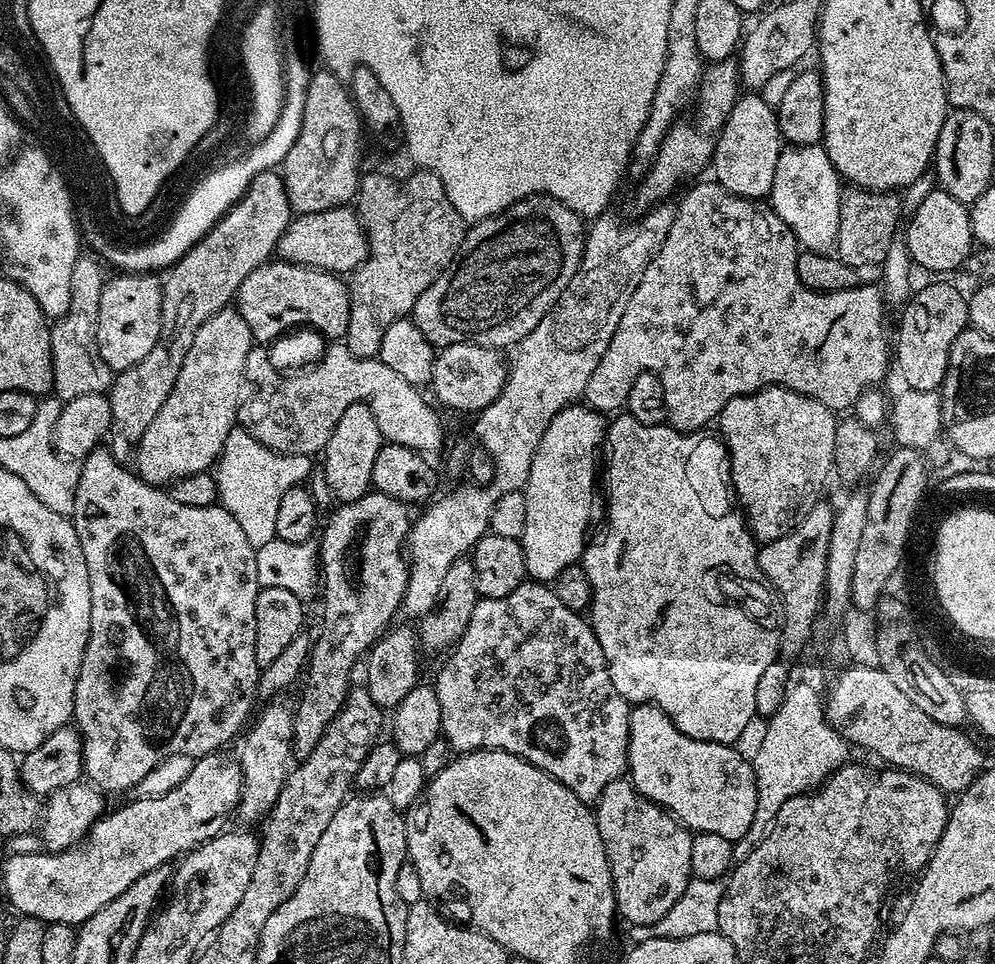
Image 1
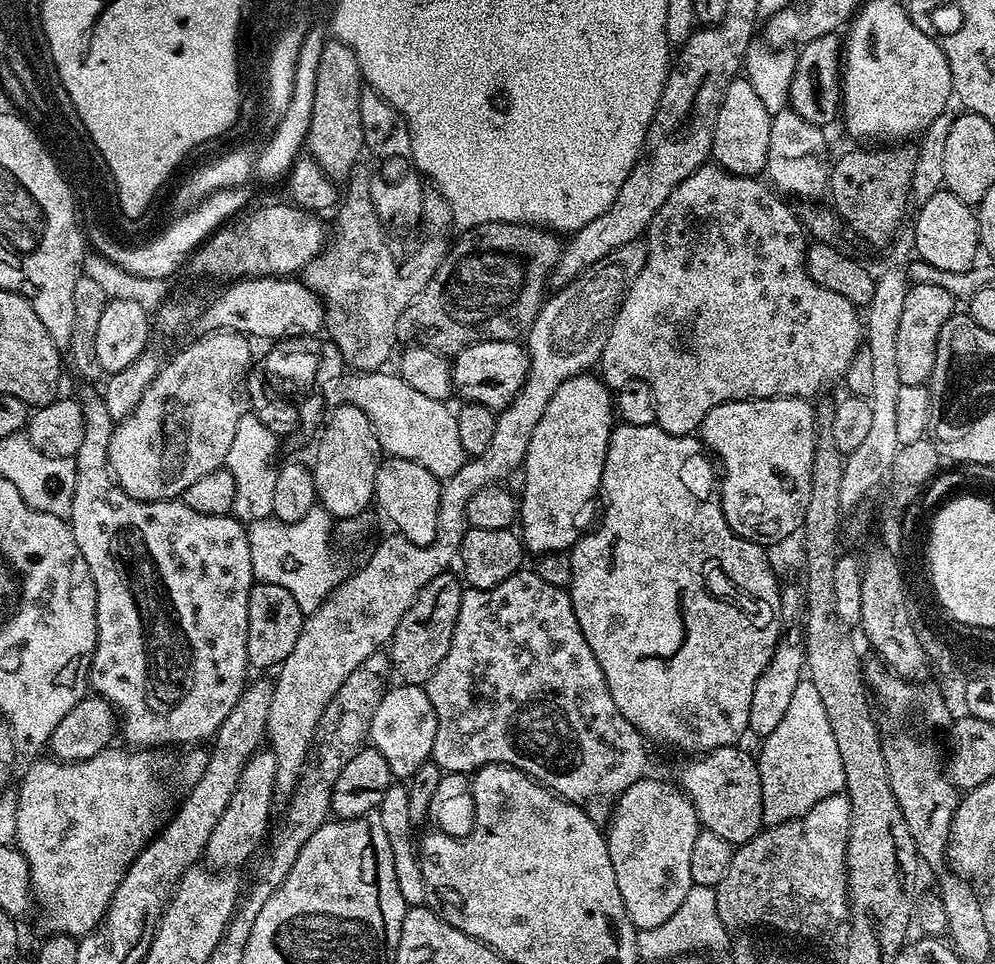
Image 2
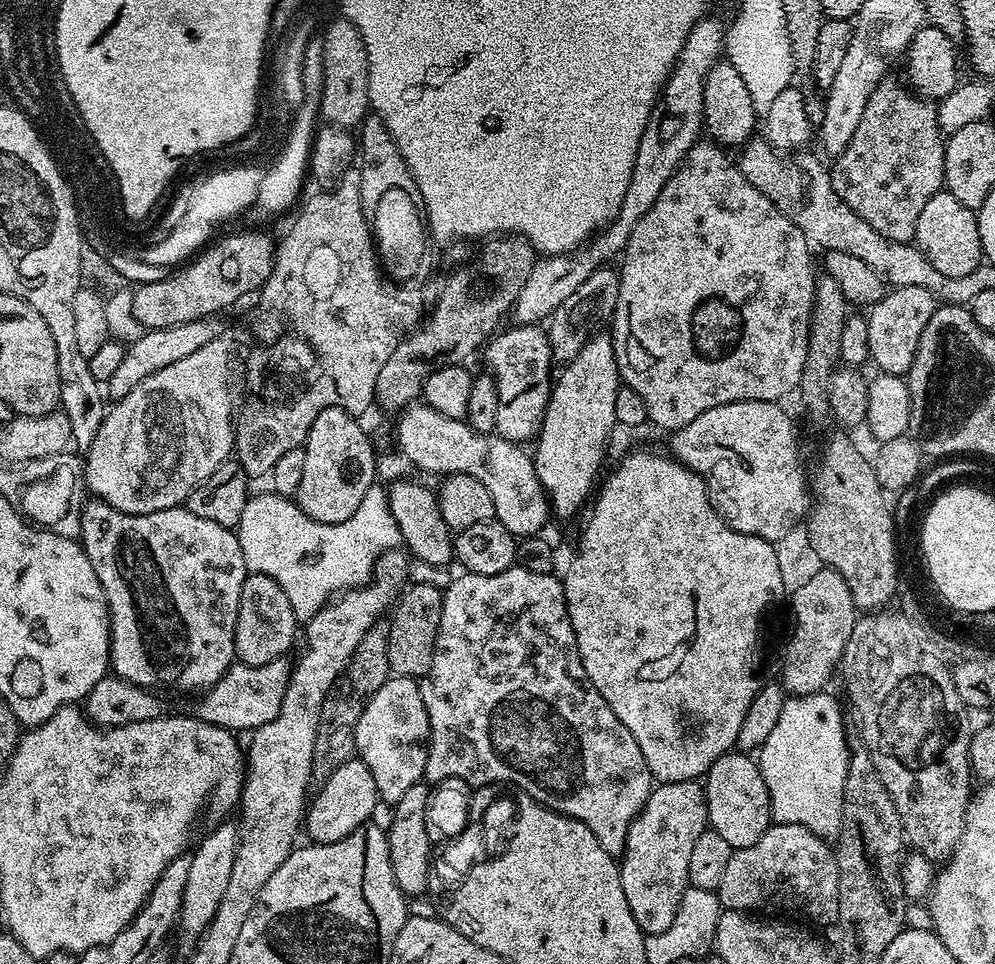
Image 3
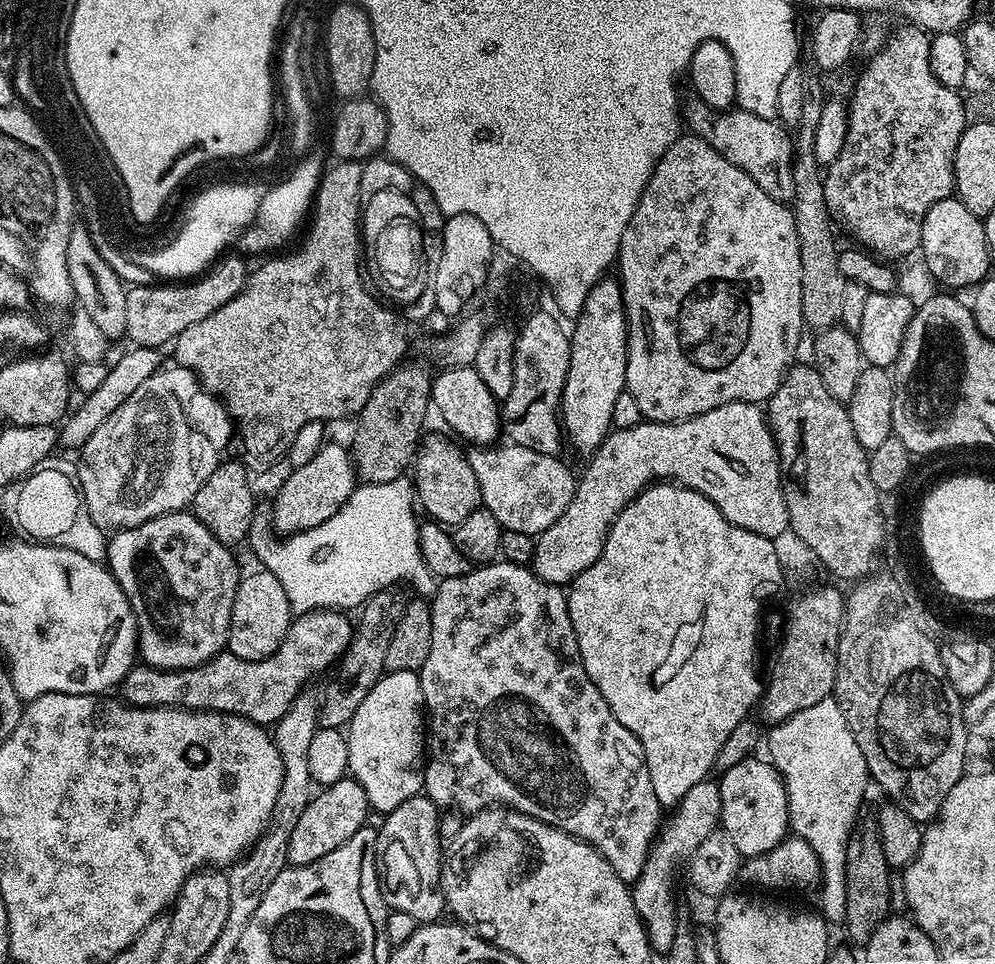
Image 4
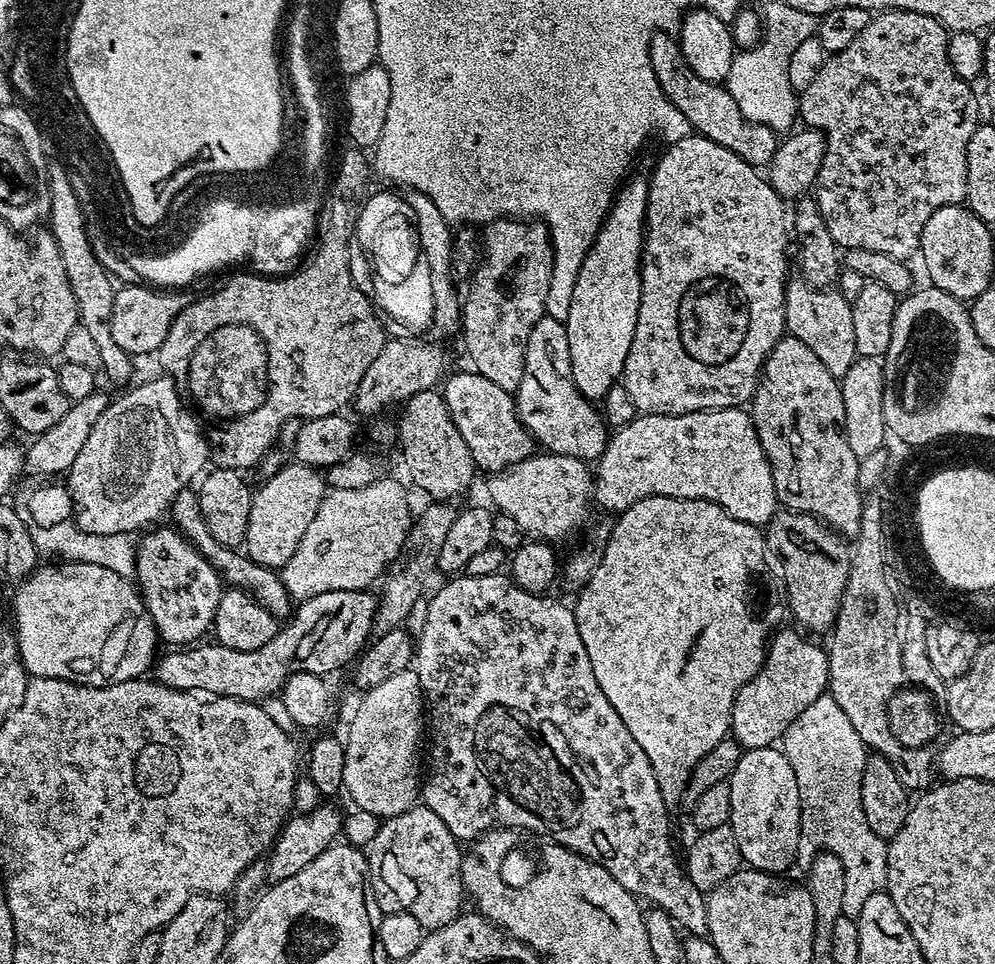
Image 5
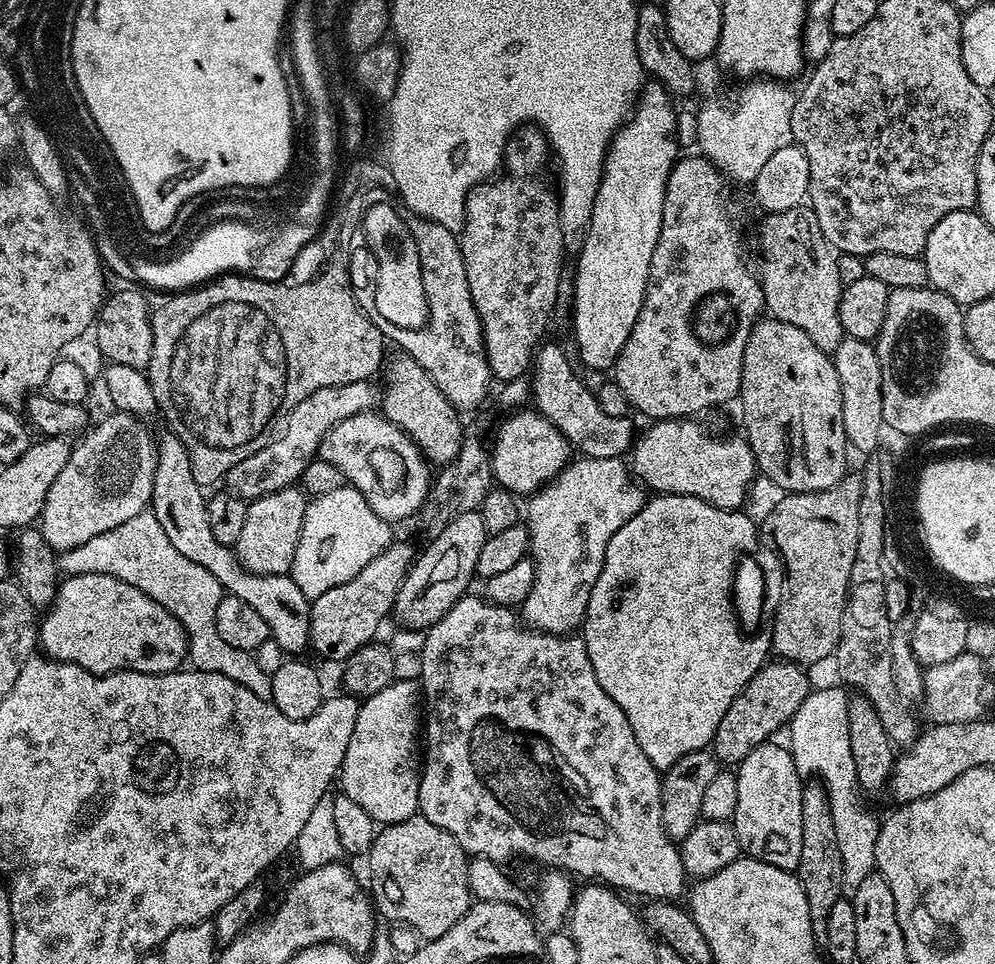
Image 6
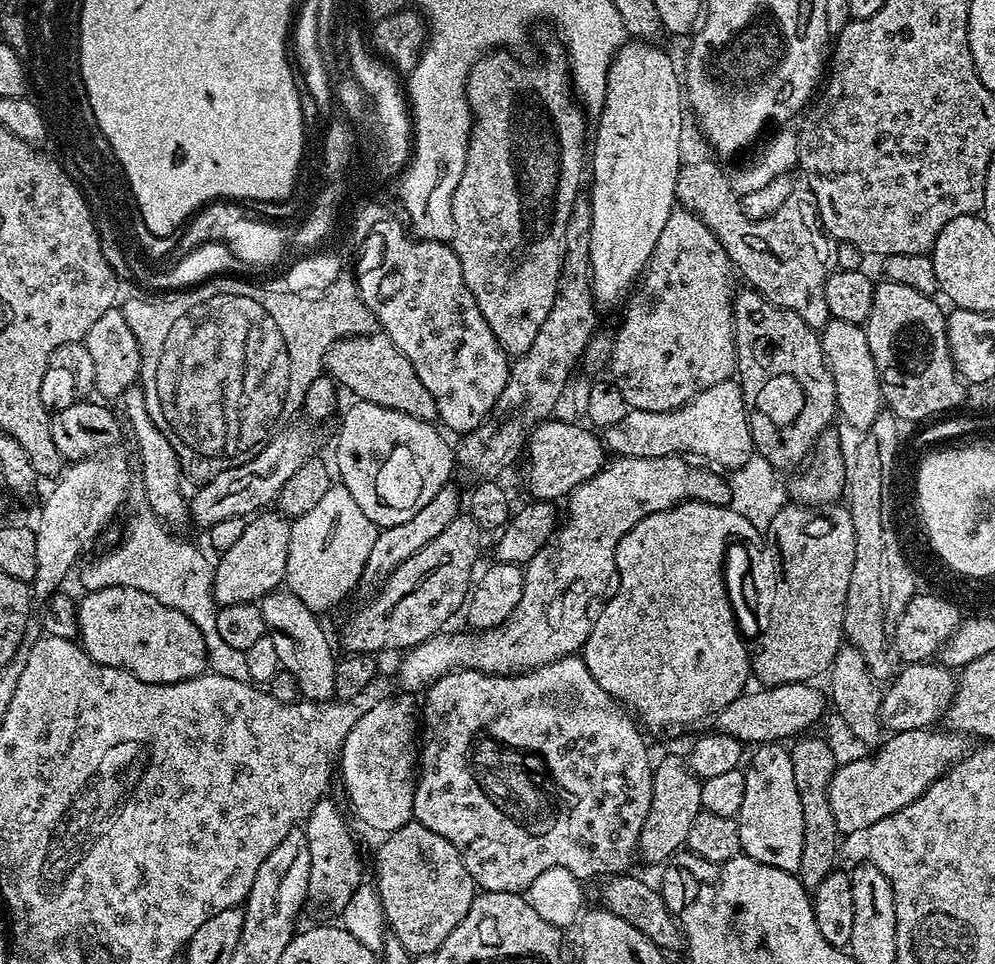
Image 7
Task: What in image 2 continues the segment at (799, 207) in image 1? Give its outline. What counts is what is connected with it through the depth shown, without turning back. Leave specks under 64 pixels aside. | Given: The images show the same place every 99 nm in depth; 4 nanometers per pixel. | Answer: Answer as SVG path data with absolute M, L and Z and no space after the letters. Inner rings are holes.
M791 107L782 109L772 117L770 126L770 150L768 167L771 187L777 193L789 192L792 196L812 196L815 192L824 192L828 187L830 159L828 160L828 140L825 129L806 122Z

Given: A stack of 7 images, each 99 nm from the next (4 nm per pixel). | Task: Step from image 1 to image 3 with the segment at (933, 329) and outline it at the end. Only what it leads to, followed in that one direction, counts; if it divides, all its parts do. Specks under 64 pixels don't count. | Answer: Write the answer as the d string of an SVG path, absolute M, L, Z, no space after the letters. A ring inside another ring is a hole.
M902 286L901 288L893 287L889 290L886 295L877 303L871 305L867 309L866 319L868 321L868 333L870 334L870 346L868 347L868 354L871 360L871 363L876 363L881 373L886 376L903 376L907 377L910 366L914 362L914 354L918 350L918 338L922 338L922 330L926 330L926 322L930 322L930 316L934 314L934 310L938 306L938 301L935 296L930 294L930 290L922 290L922 286Z

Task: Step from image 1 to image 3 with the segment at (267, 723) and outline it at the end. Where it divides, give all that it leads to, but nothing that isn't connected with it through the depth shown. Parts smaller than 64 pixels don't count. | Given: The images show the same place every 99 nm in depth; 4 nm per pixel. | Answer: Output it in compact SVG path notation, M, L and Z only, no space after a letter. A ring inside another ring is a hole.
M222 822L200 845L195 845L191 853L190 874L186 874L186 890L182 894L182 906L178 921L178 932L186 939L196 942L208 931L208 923L218 914L218 904L222 902L222 894L226 894L226 885L230 882L230 869L234 866L236 851L240 845L241 829L232 824Z

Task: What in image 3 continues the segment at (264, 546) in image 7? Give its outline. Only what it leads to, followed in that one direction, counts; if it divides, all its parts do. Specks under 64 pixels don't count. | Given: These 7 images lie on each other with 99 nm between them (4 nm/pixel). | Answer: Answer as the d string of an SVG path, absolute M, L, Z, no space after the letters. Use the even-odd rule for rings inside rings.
M330 406L322 410L308 428L302 445L306 466L302 469L302 482L298 482L294 499L296 505L314 522L346 522L346 518L358 510L362 498L366 498L366 490L377 483L376 452L360 422L346 410Z

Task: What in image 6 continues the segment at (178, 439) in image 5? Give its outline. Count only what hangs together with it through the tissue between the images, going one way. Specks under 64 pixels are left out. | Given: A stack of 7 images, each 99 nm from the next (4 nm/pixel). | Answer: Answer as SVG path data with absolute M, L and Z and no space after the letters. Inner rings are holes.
M117 411L111 415L101 424L93 423L75 441L66 466L62 466L62 474L54 478L54 486L46 494L38 527L57 554L112 531L151 505L157 437L154 432L152 436L139 416Z

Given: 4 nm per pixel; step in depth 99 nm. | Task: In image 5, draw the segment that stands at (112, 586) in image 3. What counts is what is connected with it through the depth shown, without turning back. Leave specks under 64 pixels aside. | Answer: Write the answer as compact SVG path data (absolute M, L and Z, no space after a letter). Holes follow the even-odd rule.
M157 527L157 532L149 531L149 536L141 535L136 545L136 568L134 580L144 601L150 618L156 623L156 635L168 646L192 646L205 639L212 632L212 623L218 610L218 602L225 590L220 575L210 566L210 562L175 527Z

